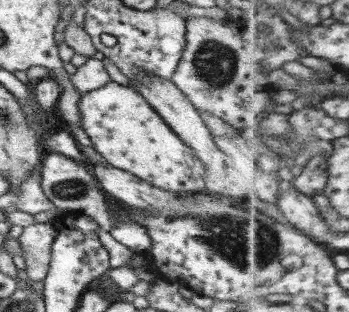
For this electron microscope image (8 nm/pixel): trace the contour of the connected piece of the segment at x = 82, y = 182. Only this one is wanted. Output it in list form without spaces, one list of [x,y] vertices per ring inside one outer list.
[[[45,154],[40,165],[40,189],[58,212],[80,213],[97,224],[100,230],[110,232],[107,211],[108,198],[99,189],[99,185],[82,165],[60,154]]]

